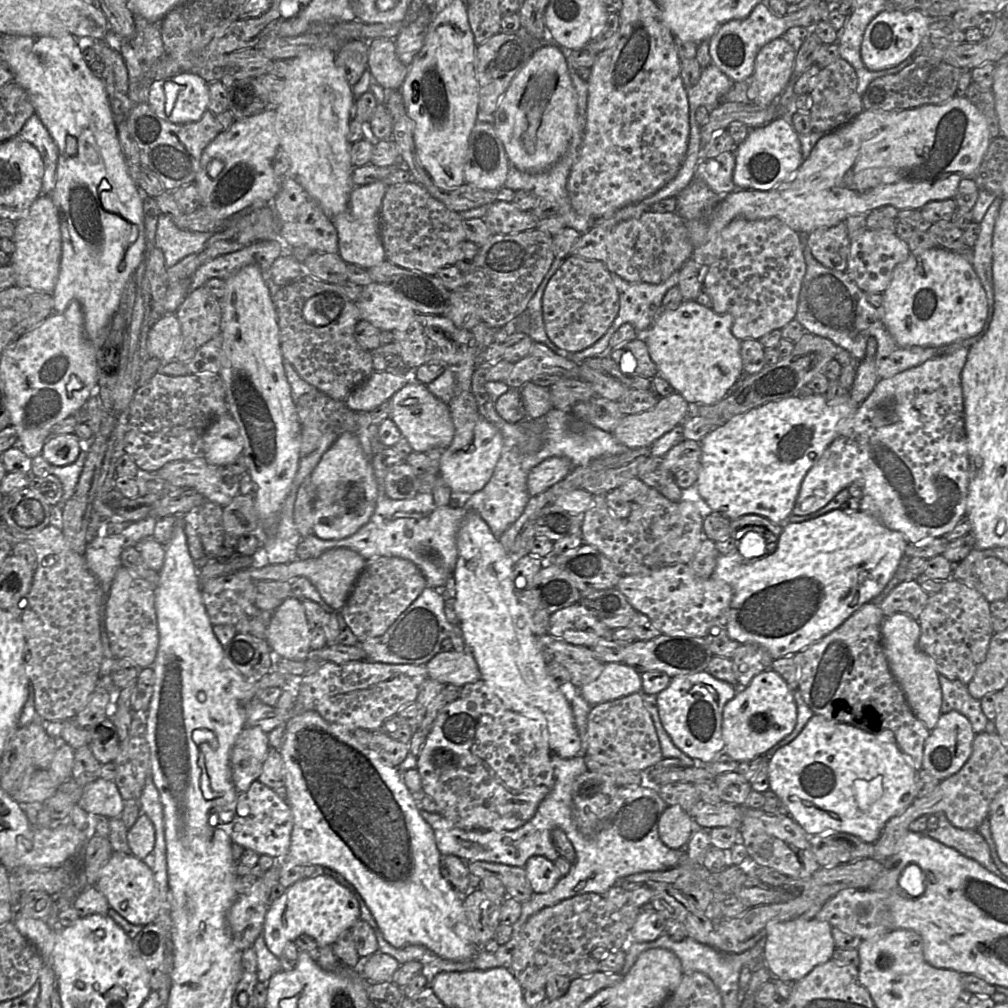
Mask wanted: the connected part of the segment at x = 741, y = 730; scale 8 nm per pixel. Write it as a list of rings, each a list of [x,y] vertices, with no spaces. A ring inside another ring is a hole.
[[[771,667],[756,675],[748,686],[737,688],[736,695],[723,709],[722,737],[724,752],[740,763],[765,755],[788,736],[796,725],[797,706],[785,680]]]

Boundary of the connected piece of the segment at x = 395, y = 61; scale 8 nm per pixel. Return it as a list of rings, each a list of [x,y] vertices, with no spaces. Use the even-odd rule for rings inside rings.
[[[394,39],[369,41],[368,68],[373,80],[386,90],[400,90],[408,66],[398,58]]]

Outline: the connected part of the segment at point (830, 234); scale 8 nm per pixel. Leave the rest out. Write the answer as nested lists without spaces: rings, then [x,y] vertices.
[[[844,221],[830,228],[816,229],[808,234],[807,246],[823,266],[846,272],[850,237]]]

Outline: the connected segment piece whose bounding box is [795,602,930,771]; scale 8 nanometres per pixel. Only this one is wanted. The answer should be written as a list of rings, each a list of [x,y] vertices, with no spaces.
[[[864,603],[833,632],[795,654],[798,665],[798,690],[815,715],[855,726],[867,732],[891,730],[901,752],[911,761],[914,769],[922,769],[924,743],[930,731],[914,715],[904,693],[894,678],[882,644],[881,626],[885,619],[879,605]]]

